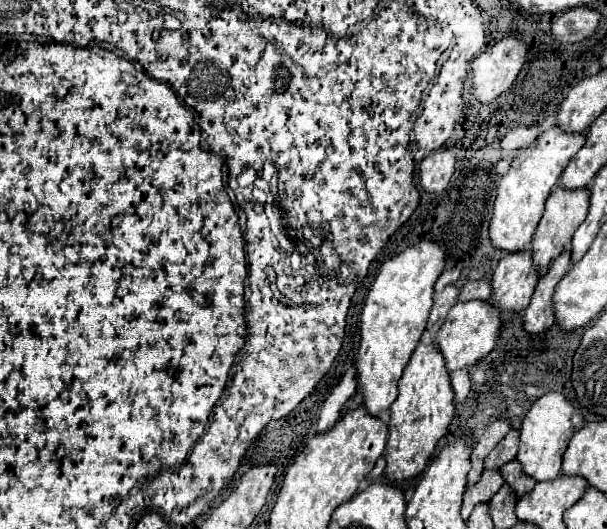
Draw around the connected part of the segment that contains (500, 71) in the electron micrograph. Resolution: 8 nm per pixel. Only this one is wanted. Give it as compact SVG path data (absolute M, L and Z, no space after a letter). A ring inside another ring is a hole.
M506 37L488 47L472 61L472 97L478 103L490 103L518 77L526 61L526 45L516 37Z

